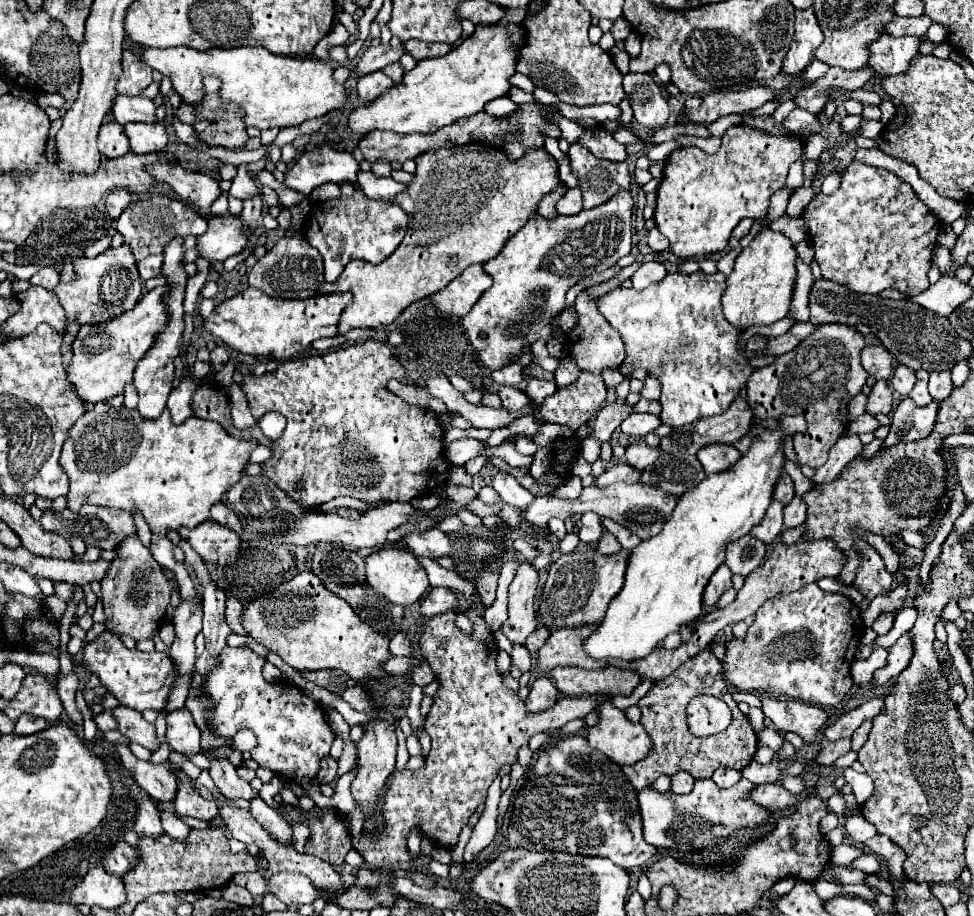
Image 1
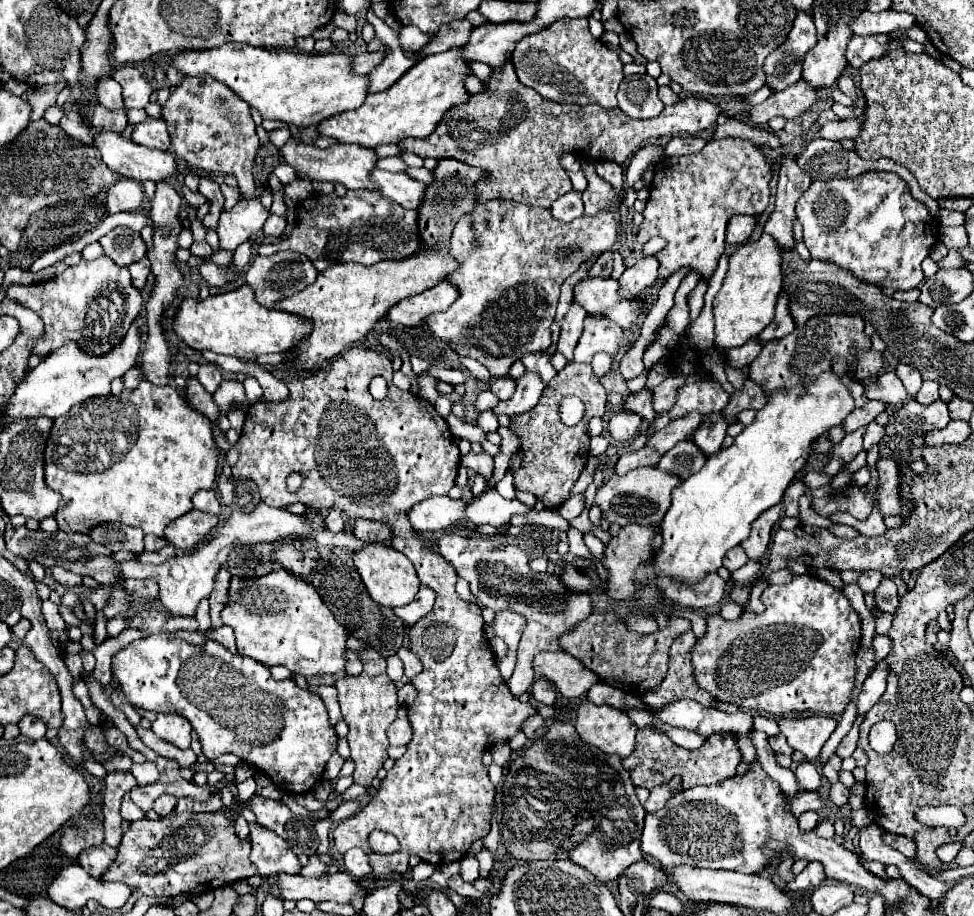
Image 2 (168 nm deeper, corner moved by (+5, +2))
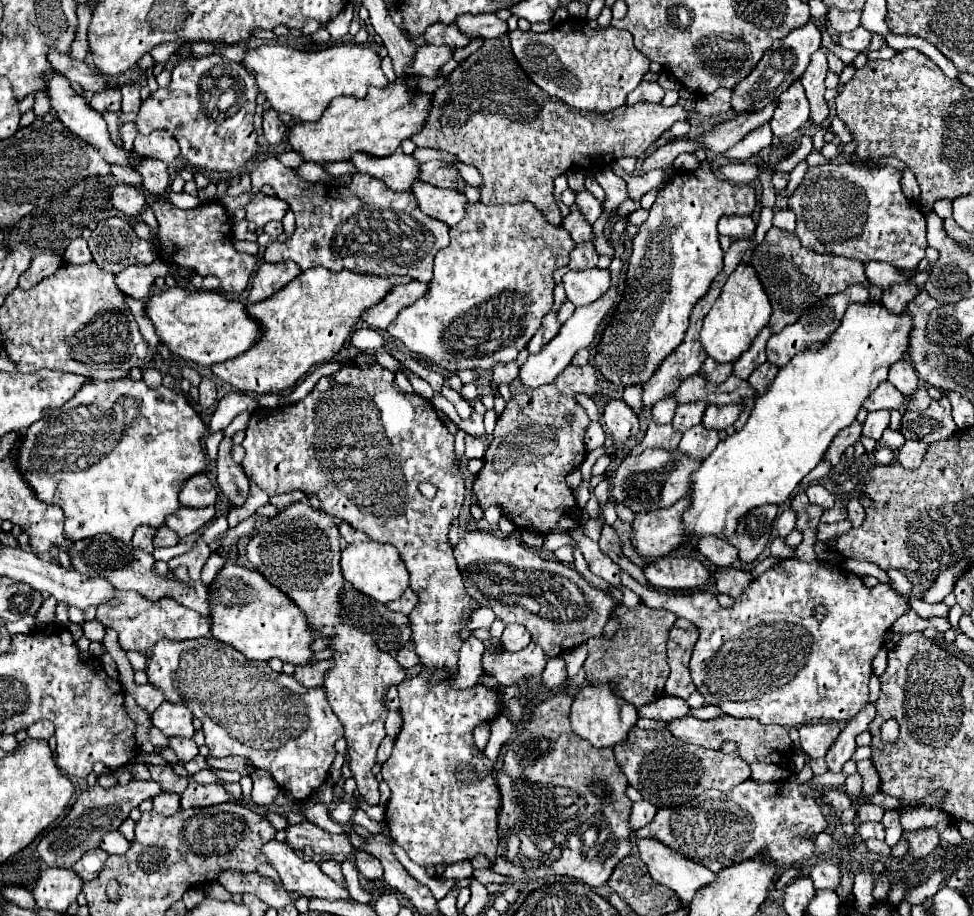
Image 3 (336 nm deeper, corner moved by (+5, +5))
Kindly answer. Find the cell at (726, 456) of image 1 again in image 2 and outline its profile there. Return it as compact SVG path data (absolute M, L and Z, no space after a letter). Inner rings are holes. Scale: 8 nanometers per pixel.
M710 413L704 417L700 427L694 433L694 443L700 445L700 449L706 455L716 453L722 447L722 441L726 437L726 429L730 423L722 417L722 413Z

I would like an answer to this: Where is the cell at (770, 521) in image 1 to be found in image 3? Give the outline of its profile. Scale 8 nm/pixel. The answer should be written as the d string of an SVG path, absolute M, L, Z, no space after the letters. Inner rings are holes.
M758 506L750 510L740 522L736 534L728 540L740 550L742 562L754 562L772 536L772 524L778 516L778 506Z

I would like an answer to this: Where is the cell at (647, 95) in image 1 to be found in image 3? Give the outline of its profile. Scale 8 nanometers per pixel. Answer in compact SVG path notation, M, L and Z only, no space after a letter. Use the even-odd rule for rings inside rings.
M640 82L636 90L632 90L626 98L628 106L634 106L636 102L652 102L652 104L660 104L664 98L664 88L658 82Z

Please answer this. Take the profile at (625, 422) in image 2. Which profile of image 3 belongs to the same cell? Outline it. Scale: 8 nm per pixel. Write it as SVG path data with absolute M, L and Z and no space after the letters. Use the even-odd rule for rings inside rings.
M610 400L604 408L604 424L614 442L628 442L638 434L638 416L626 406L624 400Z

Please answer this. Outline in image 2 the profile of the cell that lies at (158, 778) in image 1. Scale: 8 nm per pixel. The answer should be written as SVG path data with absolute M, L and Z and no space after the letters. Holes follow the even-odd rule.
M162 795L162 797L158 797L156 801L154 801L154 805L152 805L152 809L160 815L160 817L166 817L166 815L170 815L172 811L174 811L174 807L176 807L176 797L170 797L170 795Z

